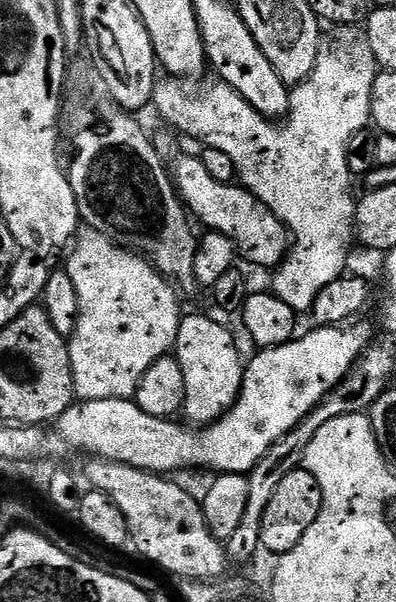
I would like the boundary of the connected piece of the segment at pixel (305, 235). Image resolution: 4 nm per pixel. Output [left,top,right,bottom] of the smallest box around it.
[152,32,378,314]

